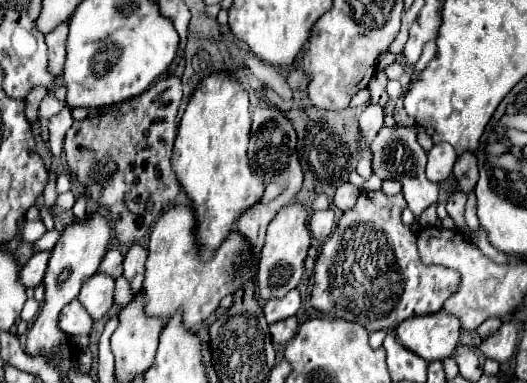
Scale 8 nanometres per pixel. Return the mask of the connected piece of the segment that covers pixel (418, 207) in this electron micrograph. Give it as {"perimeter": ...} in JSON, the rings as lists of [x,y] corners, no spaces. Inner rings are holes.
{"perimeter":[[[394,124],[392,128],[390,126],[382,126],[380,130],[382,134],[382,160],[380,160],[380,154],[374,154],[374,160],[372,160],[372,168],[374,170],[380,170],[380,162],[382,162],[382,172],[374,172],[378,174],[382,180],[388,178],[388,180],[396,180],[402,184],[402,194],[410,206],[410,210],[414,212],[416,216],[416,222],[420,218],[420,214],[438,202],[438,184],[430,182],[424,174],[424,168],[426,168],[426,152],[424,148],[418,144],[416,136],[416,126],[410,124],[410,126],[398,126]]]}

